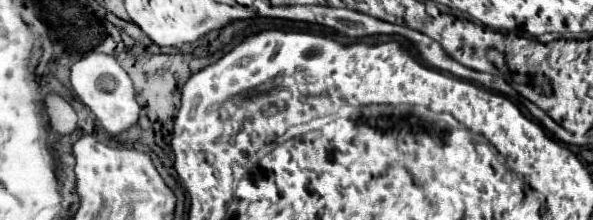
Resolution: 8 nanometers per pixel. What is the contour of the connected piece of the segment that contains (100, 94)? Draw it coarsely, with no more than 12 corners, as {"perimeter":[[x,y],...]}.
{"perimeter":[[108,54],[72,64],[74,92],[108,134],[138,122],[126,70]]}

